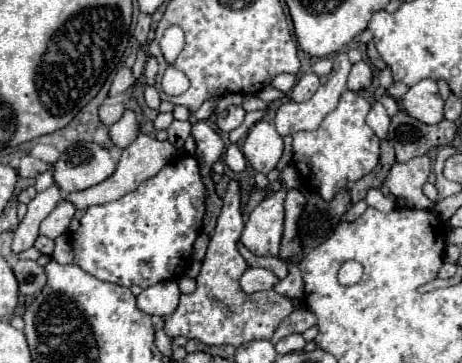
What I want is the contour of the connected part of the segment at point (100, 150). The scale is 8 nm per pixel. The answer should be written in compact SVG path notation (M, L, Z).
M76 143L52 165L52 175L58 189L68 195L102 183L114 169L116 163L106 147L96 143Z

